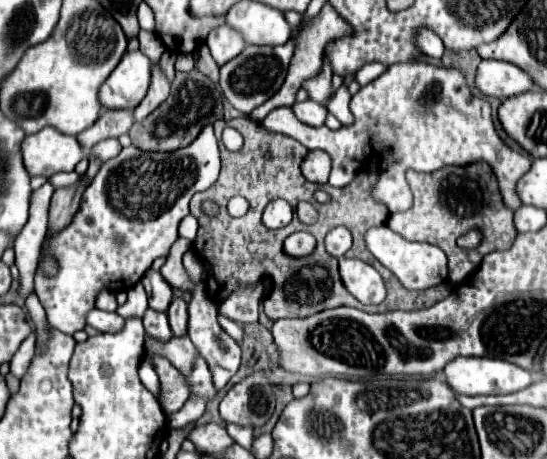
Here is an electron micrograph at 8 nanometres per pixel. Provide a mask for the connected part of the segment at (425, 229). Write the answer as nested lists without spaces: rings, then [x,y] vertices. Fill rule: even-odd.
[[[472,162],[466,166],[446,166],[436,174],[422,174],[408,170],[406,180],[414,194],[414,206],[406,212],[392,214],[388,228],[406,240],[428,242],[440,246],[448,256],[450,284],[462,284],[482,262],[482,258],[494,250],[506,250],[512,246],[518,230],[514,228],[514,212],[504,206],[496,174],[486,162]],[[470,228],[480,228],[484,240],[474,250],[456,246],[456,238],[466,234]]]

